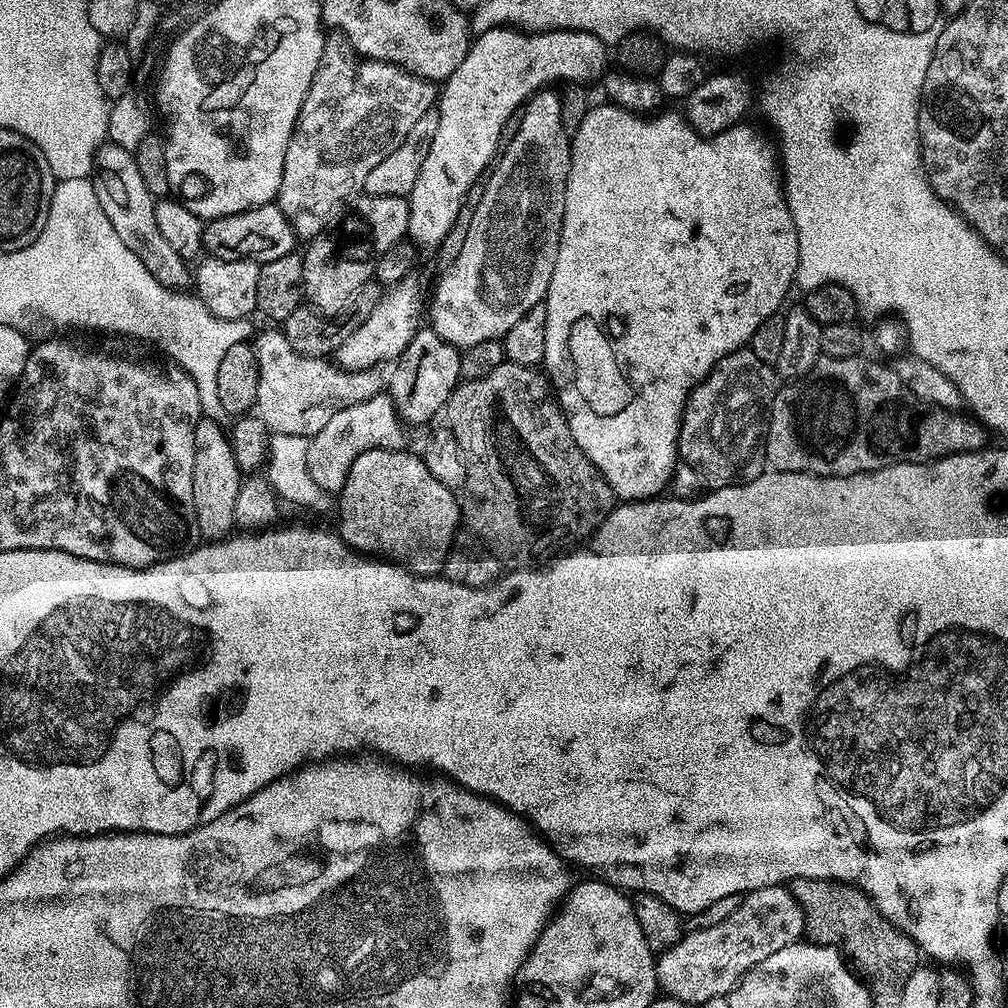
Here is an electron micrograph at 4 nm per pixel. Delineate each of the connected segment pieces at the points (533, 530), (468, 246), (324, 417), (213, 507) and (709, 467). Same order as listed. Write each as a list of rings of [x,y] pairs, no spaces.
[[[505,362],[502,366],[498,366],[498,370],[490,370],[490,374],[486,374],[486,378],[464,380],[457,384],[451,398],[448,399],[447,416],[446,426],[452,431],[454,438],[458,438],[458,446],[462,446],[462,458],[466,462],[466,482],[462,489],[463,495],[465,494],[462,496],[463,523],[472,527],[473,534],[484,543],[481,545],[493,556],[498,557],[501,565],[512,570],[527,568],[535,561],[532,560],[535,556],[543,554],[544,548],[556,548],[559,544],[572,546],[580,542],[575,542],[575,540],[580,540],[583,536],[591,537],[600,527],[600,523],[611,514],[618,498],[612,492],[612,487],[604,481],[602,473],[592,465],[590,458],[586,458],[586,454],[578,446],[578,442],[574,442],[574,434],[570,434],[570,426],[566,422],[564,411],[560,408],[560,401],[554,395],[554,389],[543,371],[537,370],[535,367],[527,368],[521,364]]]
[[[541,90],[528,97],[523,107],[522,126],[511,133],[512,141],[503,145],[494,167],[487,173],[486,194],[482,194],[482,202],[478,202],[474,210],[466,242],[462,242],[462,254],[439,273],[440,281],[432,296],[430,326],[458,349],[503,338],[526,310],[545,303],[554,262],[558,262],[564,195],[572,161],[570,137],[562,130],[561,93],[552,91]]]
[[[268,328],[259,332],[254,336],[257,362],[254,408],[269,433],[314,437],[330,418],[334,418],[334,414],[338,414],[338,410],[358,406],[358,402],[366,402],[385,391],[386,376],[380,373],[383,371],[379,367],[349,371],[331,359],[295,352],[283,331]]]
[[[202,418],[194,430],[194,514],[205,541],[215,542],[227,537],[237,527],[234,506],[241,481],[242,470],[234,462],[234,452],[225,425]]]
[[[742,347],[736,352],[731,352],[726,358],[722,358],[710,370],[710,374],[702,383],[688,395],[688,401],[684,404],[684,412],[680,415],[680,436],[676,440],[678,456],[683,463],[693,468],[701,481],[709,489],[728,488],[731,484],[744,484],[747,480],[758,478],[766,470],[766,457],[764,455],[764,441],[768,438],[768,413],[772,406],[772,399],[776,397],[778,391],[778,373],[773,365],[762,362],[762,358],[758,358],[747,347]]]

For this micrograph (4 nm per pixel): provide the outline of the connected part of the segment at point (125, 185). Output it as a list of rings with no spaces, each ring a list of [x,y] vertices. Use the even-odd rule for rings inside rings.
[[[106,142],[96,151],[96,167],[94,183],[98,202],[102,202],[102,210],[106,210],[106,218],[110,218],[110,226],[114,226],[114,231],[122,242],[138,258],[142,258],[142,266],[150,272],[158,283],[164,288],[171,290],[184,290],[193,283],[194,276],[189,265],[178,254],[174,254],[174,249],[170,247],[170,242],[162,238],[162,230],[158,230],[158,218],[156,217],[157,201],[146,190],[146,182],[142,182],[142,174],[138,174],[136,157],[131,151],[119,148],[113,142]]]

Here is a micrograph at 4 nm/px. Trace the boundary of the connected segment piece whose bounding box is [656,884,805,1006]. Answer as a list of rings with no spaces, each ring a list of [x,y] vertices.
[[[775,884],[747,893],[741,899],[738,910],[734,910],[734,914],[730,914],[726,922],[718,922],[718,926],[709,928],[697,927],[695,931],[689,931],[681,936],[680,941],[670,950],[659,953],[656,962],[656,979],[659,987],[667,995],[678,998],[682,1002],[690,1002],[694,1006],[703,1006],[710,998],[727,996],[752,967],[766,962],[770,954],[782,950],[782,946],[797,943],[805,935],[804,911],[787,887]]]

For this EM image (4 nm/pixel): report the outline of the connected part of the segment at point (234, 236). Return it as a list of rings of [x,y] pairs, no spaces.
[[[279,203],[263,204],[254,210],[223,216],[209,220],[204,225],[203,251],[208,256],[217,256],[223,260],[254,260],[257,264],[274,262],[297,247],[298,237],[290,222],[282,214]]]

